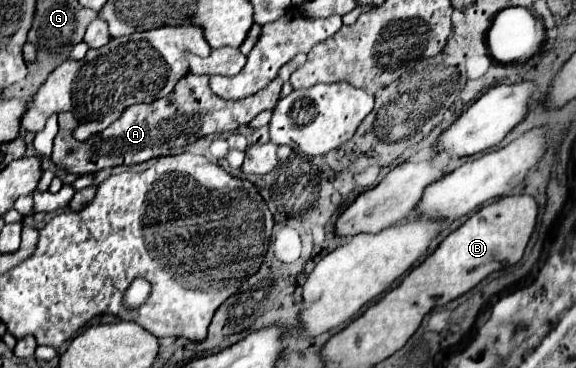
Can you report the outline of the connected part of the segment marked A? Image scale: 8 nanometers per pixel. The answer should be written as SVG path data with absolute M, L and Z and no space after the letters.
M297 54L294 57L294 61L288 61L288 63L278 71L278 77L276 77L270 85L266 85L266 89L262 89L262 93L254 93L254 97L246 97L246 101L222 101L222 99L210 89L210 77L188 73L188 77L182 77L182 79L178 81L176 89L174 89L168 97L162 97L162 99L158 99L158 101L154 101L154 103L148 103L148 105L142 103L142 105L134 105L134 107L126 109L126 111L120 115L120 119L116 119L108 129L104 129L100 135L96 135L96 137L92 137L92 139L88 139L88 141L84 141L84 143L80 143L80 141L76 141L76 139L72 139L72 137L66 137L66 139L58 137L58 141L66 141L66 145L64 145L66 149L62 149L62 147L58 149L58 145L56 145L54 157L60 155L60 157L70 157L70 159L62 159L62 161L58 159L58 161L54 161L54 163L66 165L64 169L70 171L70 173L88 175L88 173L96 173L96 171L100 171L100 169L104 169L104 167L146 163L146 161L150 161L152 157L158 157L158 155L160 155L162 151L166 151L166 149L190 145L190 143L194 143L194 141L198 141L198 139L202 139L202 137L206 137L206 135L216 133L216 131L218 131L218 133L236 131L236 129L240 129L242 125L248 125L260 111L274 109L282 85L290 79L292 71L304 65L306 61L306 54Z

